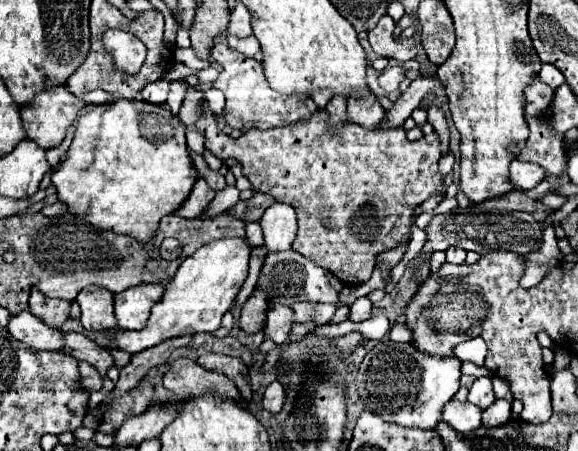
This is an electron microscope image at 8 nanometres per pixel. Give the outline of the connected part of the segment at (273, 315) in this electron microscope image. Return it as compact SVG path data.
M272 307L268 311L268 321L266 321L266 329L264 329L264 335L270 337L276 345L284 343L288 339L288 333L290 333L290 327L294 323L294 311L290 307Z

